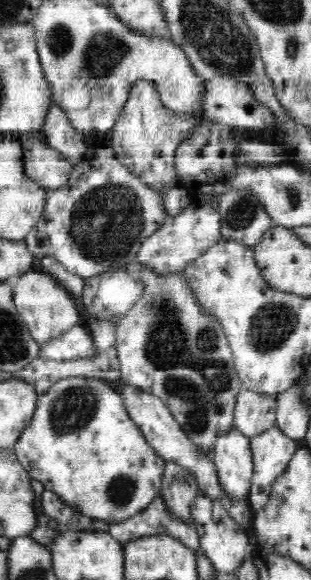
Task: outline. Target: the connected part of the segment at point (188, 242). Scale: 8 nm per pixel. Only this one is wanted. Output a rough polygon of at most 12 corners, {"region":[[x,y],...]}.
{"region":[[192,192],[136,262],[177,274],[223,239],[220,200]]}

